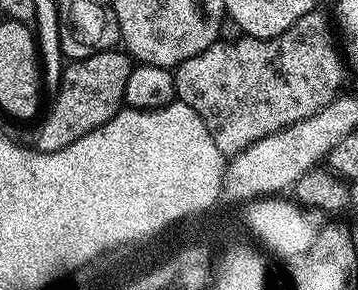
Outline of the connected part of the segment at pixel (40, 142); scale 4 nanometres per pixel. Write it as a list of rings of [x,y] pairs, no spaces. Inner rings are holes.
[[[118,48],[106,49],[80,61],[71,61],[63,70],[59,89],[53,93],[55,102],[33,141],[34,148],[41,153],[61,151],[61,147],[69,147],[69,143],[81,139],[81,135],[113,119],[113,115],[124,108],[125,85],[132,66],[132,58]]]

